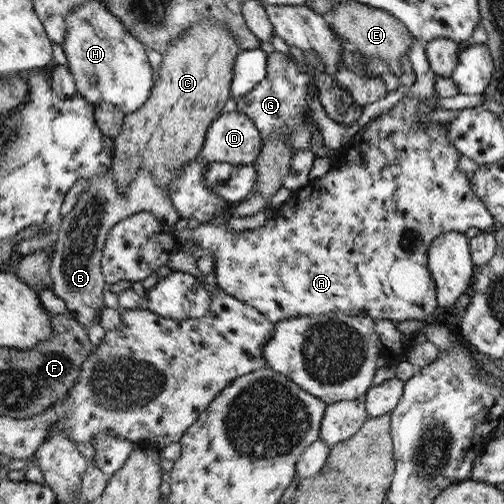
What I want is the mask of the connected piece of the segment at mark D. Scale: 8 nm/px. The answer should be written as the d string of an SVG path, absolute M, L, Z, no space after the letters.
M234 108L224 110L211 124L201 158L208 162L254 165L262 148L263 140L255 124Z

